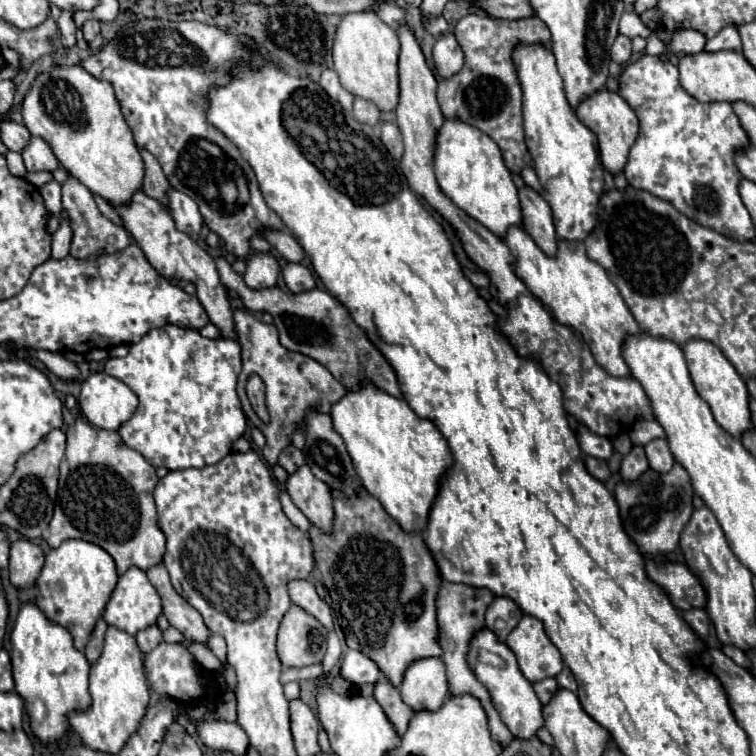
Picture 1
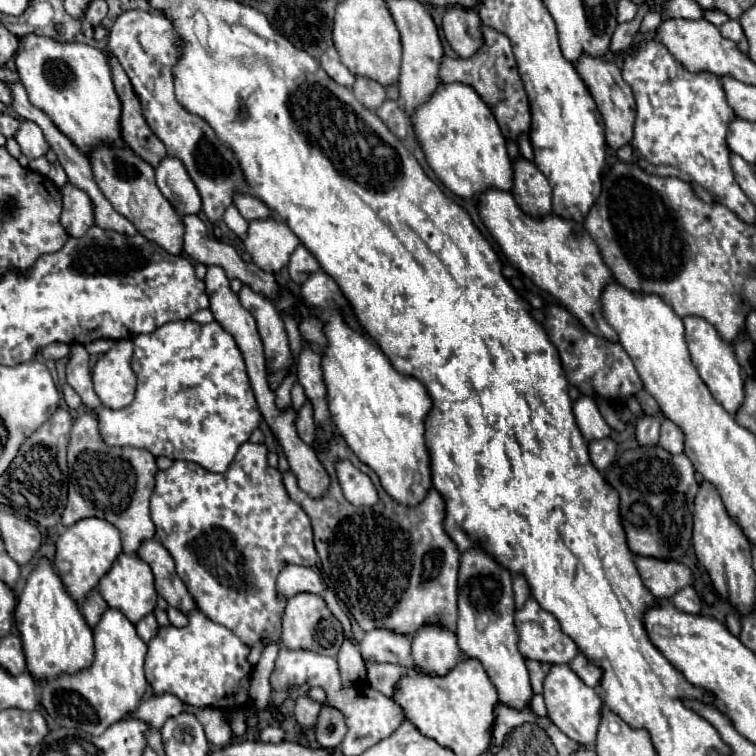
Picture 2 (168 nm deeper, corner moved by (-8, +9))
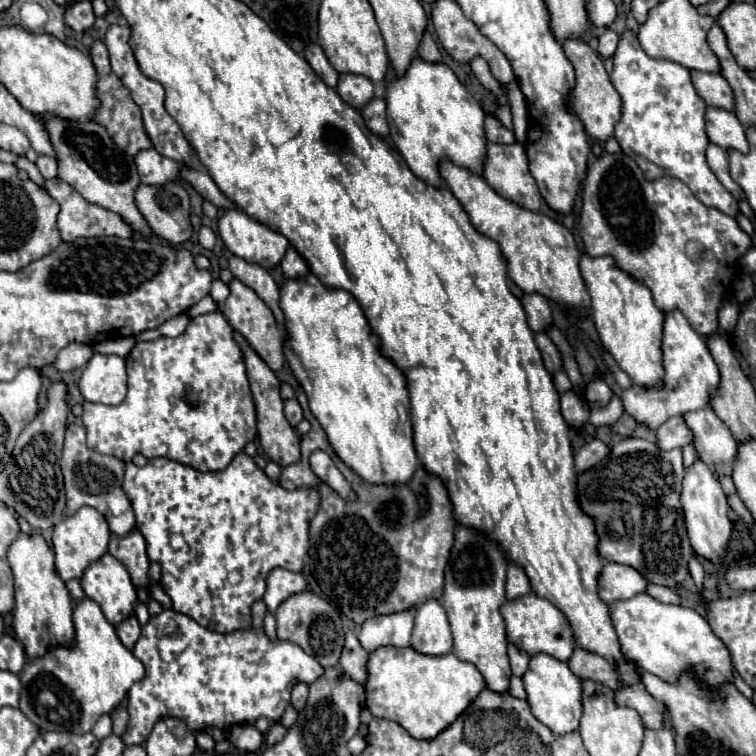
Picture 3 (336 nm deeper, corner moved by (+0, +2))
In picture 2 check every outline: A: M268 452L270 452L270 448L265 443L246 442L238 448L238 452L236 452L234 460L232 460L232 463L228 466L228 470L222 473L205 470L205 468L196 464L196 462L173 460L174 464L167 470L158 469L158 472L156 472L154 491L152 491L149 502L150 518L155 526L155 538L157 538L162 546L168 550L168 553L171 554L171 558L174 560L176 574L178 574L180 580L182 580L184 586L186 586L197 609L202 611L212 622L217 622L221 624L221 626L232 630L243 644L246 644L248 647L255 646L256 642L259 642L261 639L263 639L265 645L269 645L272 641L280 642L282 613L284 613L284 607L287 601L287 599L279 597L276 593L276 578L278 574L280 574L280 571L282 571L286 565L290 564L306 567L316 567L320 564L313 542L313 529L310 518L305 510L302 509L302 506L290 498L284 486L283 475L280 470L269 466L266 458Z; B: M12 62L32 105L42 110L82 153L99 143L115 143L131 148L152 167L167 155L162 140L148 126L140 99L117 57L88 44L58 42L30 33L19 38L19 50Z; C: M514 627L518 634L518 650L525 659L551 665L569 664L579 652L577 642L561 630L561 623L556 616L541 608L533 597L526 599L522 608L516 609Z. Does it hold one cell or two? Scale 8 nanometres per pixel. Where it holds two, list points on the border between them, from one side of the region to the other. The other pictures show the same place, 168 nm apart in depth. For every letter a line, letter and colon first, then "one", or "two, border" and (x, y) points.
A: one
B: two, border (109, 55), (111, 79), (121, 106), (118, 128), (127, 146)
C: one

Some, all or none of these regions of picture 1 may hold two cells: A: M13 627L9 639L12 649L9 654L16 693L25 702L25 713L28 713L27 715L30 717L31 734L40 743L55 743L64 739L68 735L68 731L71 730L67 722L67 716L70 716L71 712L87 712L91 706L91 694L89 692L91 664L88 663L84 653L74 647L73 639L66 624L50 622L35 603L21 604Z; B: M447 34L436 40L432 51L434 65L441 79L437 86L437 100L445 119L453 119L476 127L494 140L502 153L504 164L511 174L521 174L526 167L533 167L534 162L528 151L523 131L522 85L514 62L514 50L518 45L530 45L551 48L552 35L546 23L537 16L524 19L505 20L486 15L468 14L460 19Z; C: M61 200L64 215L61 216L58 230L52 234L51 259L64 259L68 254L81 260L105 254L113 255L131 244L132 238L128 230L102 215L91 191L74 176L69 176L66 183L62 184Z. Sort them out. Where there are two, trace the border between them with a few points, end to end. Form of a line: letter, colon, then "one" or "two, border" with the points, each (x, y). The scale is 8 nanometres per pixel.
A: one
B: two, border (451, 29), (464, 55), (464, 60), (457, 72), (448, 78), (441, 79)
C: two, border (64, 214), (71, 229), (69, 253)

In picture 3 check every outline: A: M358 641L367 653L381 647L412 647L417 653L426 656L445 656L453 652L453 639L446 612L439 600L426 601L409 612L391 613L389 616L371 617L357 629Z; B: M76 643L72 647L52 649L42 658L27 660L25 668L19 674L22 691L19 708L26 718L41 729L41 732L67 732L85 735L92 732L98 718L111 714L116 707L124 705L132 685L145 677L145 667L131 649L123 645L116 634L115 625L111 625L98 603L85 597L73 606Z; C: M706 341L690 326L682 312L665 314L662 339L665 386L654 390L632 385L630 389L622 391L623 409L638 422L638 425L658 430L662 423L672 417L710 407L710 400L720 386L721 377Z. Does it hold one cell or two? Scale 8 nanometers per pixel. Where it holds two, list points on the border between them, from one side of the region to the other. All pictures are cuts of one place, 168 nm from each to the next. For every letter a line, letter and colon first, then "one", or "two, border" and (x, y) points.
A: two, border (415, 610), (409, 638), (410, 646)
B: one
C: one

